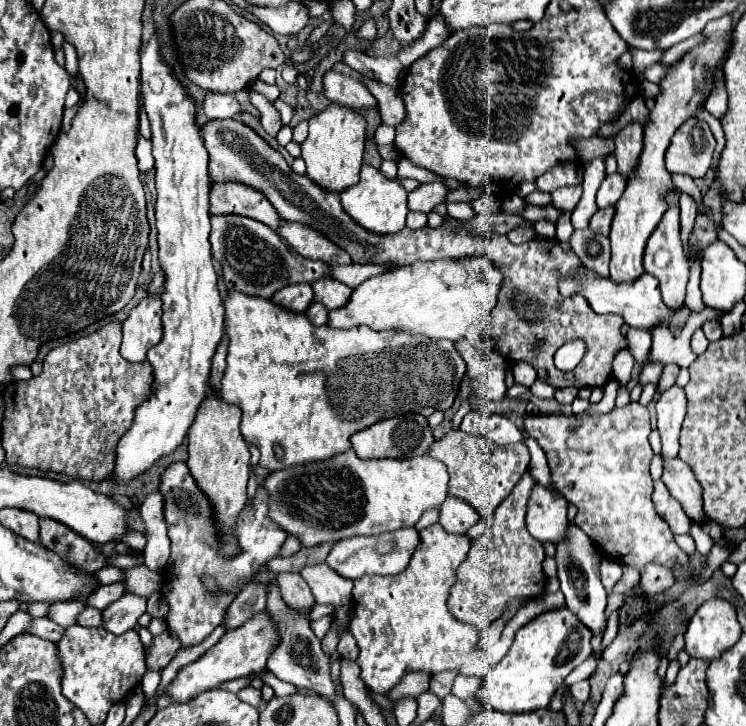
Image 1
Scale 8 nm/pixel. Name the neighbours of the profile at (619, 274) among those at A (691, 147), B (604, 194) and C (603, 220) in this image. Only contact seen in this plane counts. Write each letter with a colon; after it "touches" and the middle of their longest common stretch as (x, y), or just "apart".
A: touches (670, 141)
B: touches (622, 193)
C: touches (611, 221)

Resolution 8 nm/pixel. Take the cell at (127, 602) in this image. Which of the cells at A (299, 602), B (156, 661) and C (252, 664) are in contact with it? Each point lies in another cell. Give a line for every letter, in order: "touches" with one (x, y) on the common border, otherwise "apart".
A: apart
B: apart
C: apart

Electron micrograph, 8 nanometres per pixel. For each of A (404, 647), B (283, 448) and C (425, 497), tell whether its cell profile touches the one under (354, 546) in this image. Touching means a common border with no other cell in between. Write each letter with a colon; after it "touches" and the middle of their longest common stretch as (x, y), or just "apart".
A: touches (396, 573)
B: apart
C: touches (374, 534)

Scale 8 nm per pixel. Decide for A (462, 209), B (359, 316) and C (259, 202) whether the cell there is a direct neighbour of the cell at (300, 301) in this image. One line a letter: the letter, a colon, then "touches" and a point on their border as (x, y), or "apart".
A: apart
B: apart
C: apart

